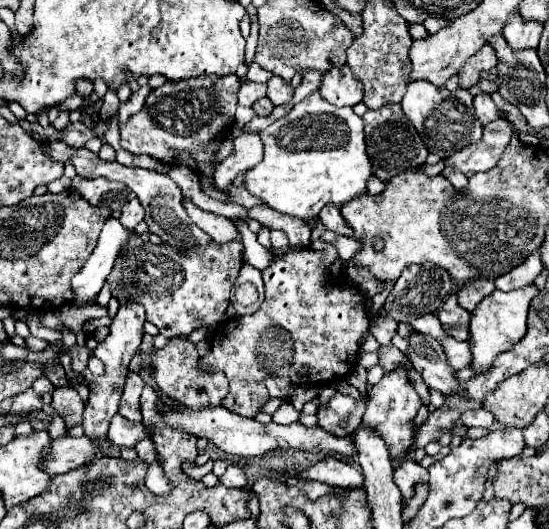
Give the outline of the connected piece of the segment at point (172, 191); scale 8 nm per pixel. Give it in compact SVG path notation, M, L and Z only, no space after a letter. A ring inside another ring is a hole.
M39 142L39 148L41 152L55 160L55 162L71 162L77 170L77 174L85 176L85 178L107 178L107 180L117 180L117 182L123 182L127 184L135 194L137 198L141 200L141 204L145 206L145 222L149 224L151 232L157 234L165 244L173 246L173 248L185 248L185 250L205 250L213 238L209 238L207 232L203 232L197 224L191 222L191 218L187 216L183 204L181 204L181 188L167 176L167 174L161 174L161 172L153 172L153 170L143 170L143 168L129 168L129 166L123 166L119 162L105 162L101 160L97 154L89 152L87 148L67 148L65 142Z

